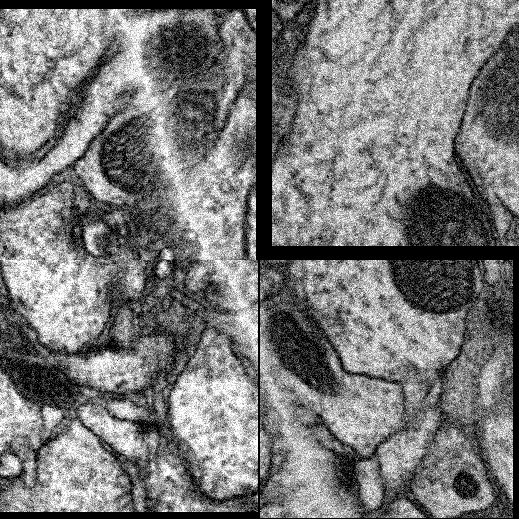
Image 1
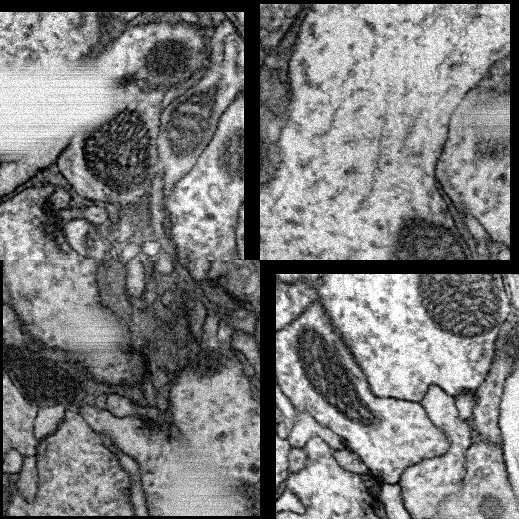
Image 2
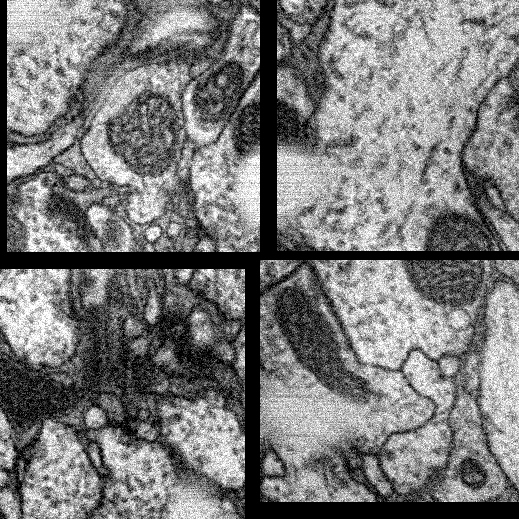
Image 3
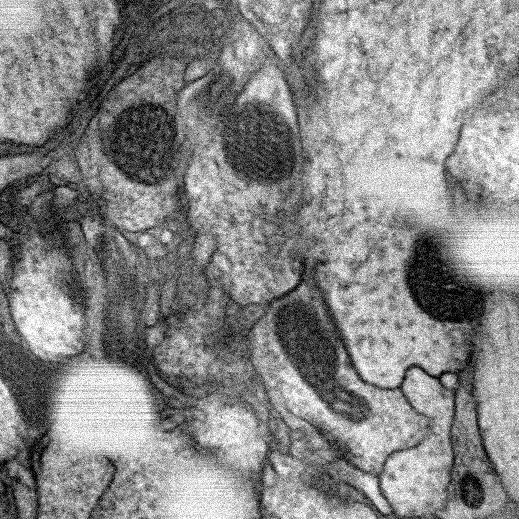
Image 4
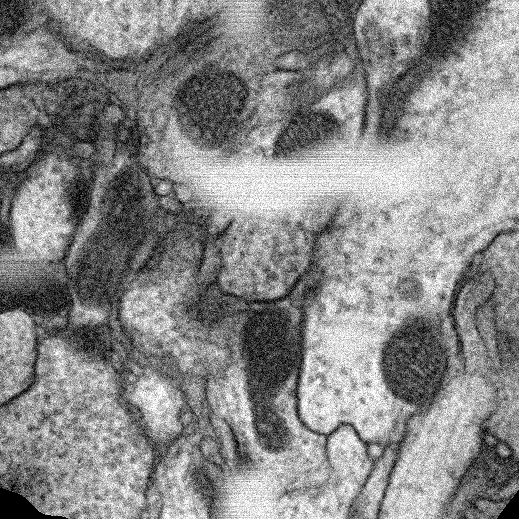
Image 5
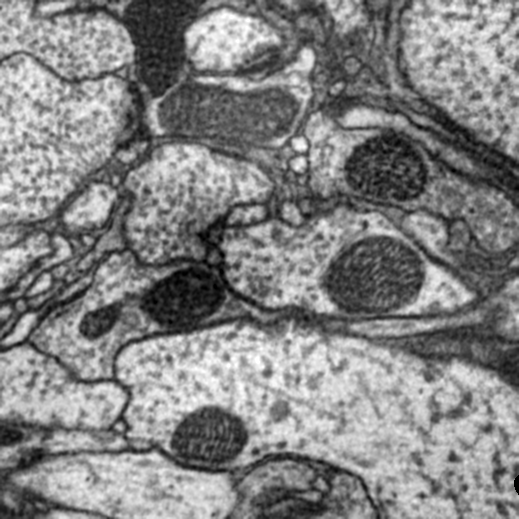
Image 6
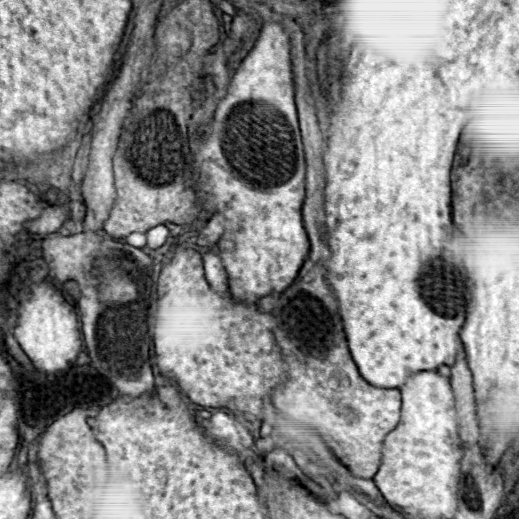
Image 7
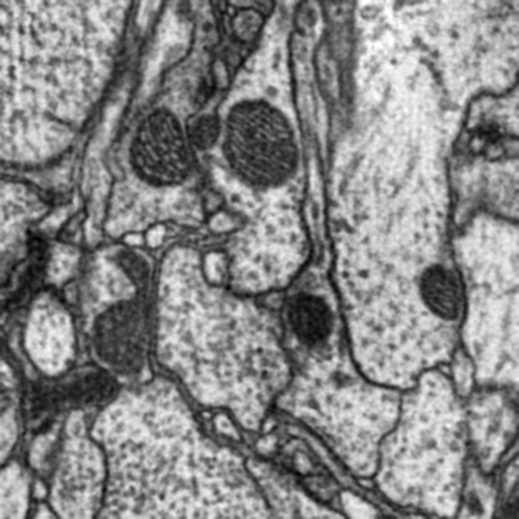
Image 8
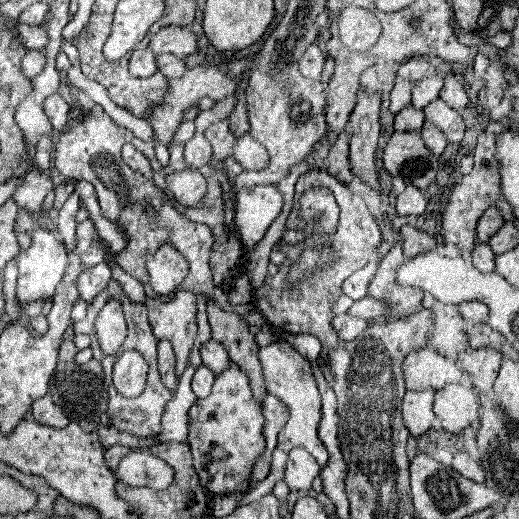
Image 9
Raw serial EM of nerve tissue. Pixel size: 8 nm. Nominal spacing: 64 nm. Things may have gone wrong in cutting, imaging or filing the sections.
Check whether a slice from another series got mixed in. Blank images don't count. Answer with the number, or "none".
9

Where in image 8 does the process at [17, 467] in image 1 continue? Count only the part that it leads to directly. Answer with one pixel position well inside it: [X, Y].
[44, 518]

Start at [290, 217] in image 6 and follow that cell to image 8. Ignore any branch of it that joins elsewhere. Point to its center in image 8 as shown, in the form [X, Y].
[221, 222]

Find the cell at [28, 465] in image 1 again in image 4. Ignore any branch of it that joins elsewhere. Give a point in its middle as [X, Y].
[26, 501]

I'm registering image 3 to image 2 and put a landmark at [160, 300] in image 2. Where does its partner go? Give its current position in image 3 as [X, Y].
[142, 312]

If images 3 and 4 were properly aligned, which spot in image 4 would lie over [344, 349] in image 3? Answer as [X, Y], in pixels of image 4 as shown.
[344, 367]

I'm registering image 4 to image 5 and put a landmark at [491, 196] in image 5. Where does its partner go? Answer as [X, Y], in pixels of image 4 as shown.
[438, 99]

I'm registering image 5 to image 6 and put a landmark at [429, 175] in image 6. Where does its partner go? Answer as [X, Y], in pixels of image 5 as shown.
[233, 72]

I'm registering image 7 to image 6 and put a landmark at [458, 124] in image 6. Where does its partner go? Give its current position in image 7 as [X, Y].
[97, 83]

